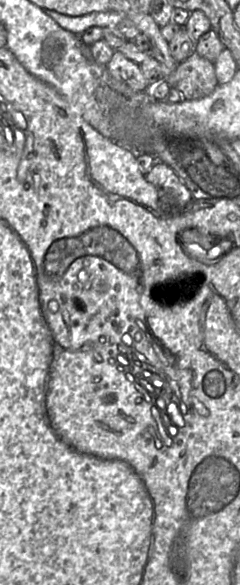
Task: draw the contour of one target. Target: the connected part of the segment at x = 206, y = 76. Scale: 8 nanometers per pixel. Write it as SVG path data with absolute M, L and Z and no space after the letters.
M193 52L179 63L165 79L170 88L177 89L182 100L198 100L208 96L218 85L213 63Z

